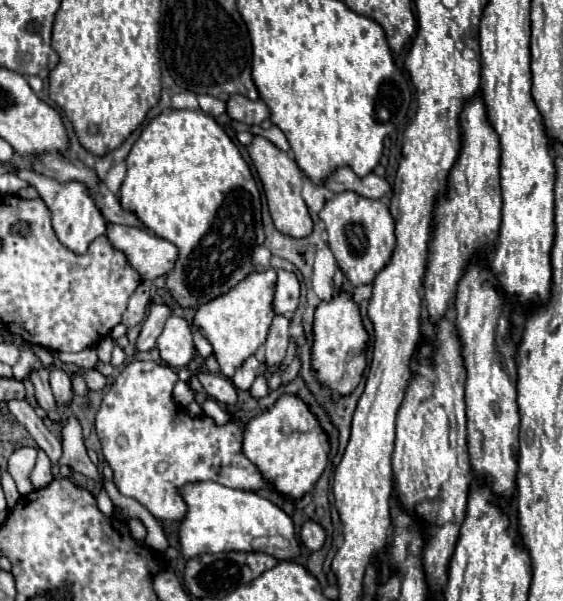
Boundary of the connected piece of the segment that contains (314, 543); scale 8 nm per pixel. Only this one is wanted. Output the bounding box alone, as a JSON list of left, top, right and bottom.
[299,521,325,551]

